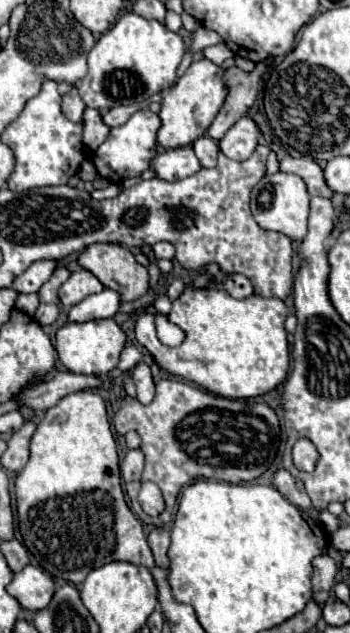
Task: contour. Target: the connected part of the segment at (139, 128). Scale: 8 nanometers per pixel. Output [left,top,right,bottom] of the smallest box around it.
[92,109,160,183]

